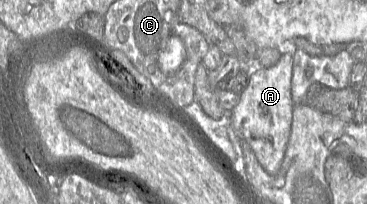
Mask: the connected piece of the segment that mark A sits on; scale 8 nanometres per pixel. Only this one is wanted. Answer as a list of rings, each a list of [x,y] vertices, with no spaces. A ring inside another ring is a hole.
[[[283,50],[278,63],[269,68],[254,67],[248,84],[239,95],[239,102],[230,112],[230,125],[237,136],[252,148],[258,162],[269,174],[279,171],[292,125],[294,103],[291,98],[293,55]]]

